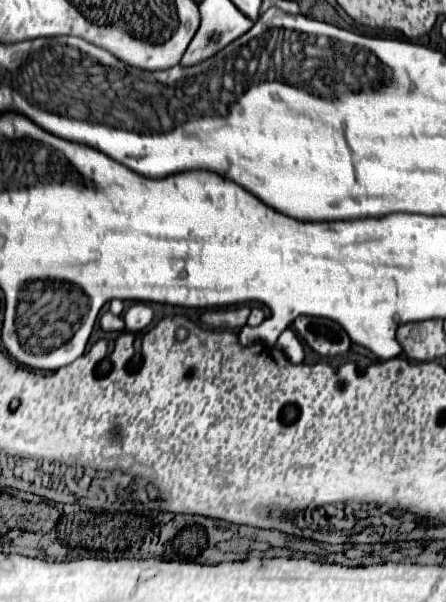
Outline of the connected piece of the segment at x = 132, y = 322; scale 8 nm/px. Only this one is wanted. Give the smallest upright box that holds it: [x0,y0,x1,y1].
[122,302,152,331]

